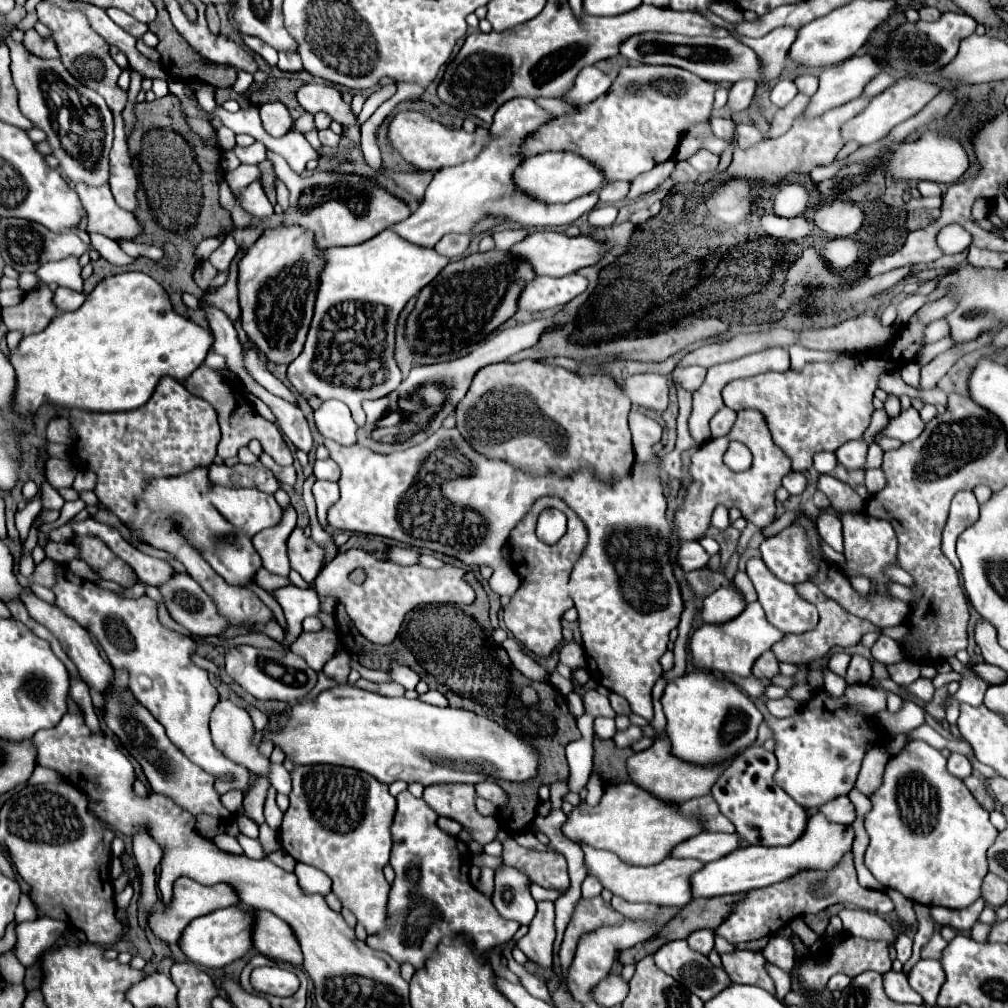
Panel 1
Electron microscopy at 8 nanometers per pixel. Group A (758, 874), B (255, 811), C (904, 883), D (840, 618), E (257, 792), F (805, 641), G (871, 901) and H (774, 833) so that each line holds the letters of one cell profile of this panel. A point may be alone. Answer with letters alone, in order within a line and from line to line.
A
B E
C
D F
G
H

